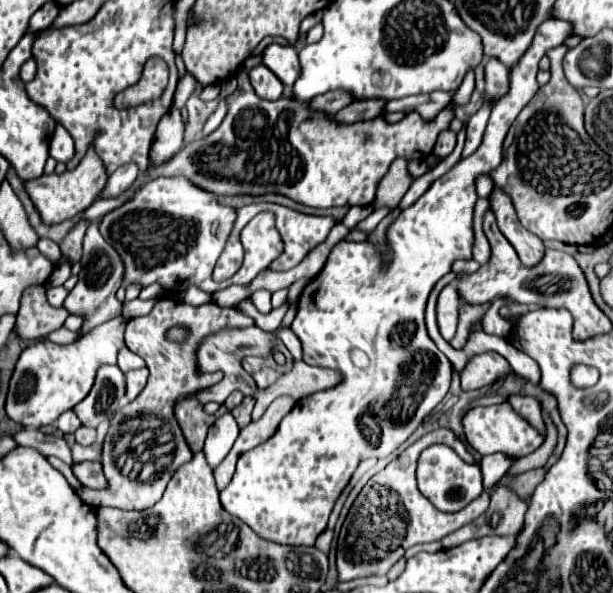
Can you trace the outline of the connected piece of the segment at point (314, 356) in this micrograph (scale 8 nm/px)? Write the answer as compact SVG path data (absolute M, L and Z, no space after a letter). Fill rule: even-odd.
M546 19L546 21L538 27L538 31L536 31L536 35L534 35L534 39L532 39L532 45L528 47L528 51L518 59L518 63L516 63L516 65L512 67L512 71L510 71L510 91L508 91L508 95L506 95L504 99L500 99L500 103L496 103L496 105L492 107L492 113L490 113L490 119L488 119L488 127L486 127L486 131L484 131L482 143L480 143L480 147L476 149L476 153L472 153L470 157L458 161L446 175L442 175L440 179L436 179L436 181L430 185L430 189L428 189L428 191L426 191L414 205L410 205L408 209L402 209L400 215L398 215L398 217L392 221L392 225L386 229L386 243L388 243L388 247L392 249L392 261L390 261L388 267L380 267L382 253L378 251L376 243L370 243L370 241L362 241L362 243L340 241L340 243L330 251L324 269L322 269L322 271L320 271L320 273L318 273L306 287L304 287L304 293L302 293L300 299L298 299L298 311L296 311L296 317L294 317L290 329L292 329L292 331L296 333L296 337L300 339L300 343L302 343L302 353L304 353L304 361L306 361L308 365L318 365L318 367L330 367L330 369L336 369L336 371L340 371L340 373L344 375L344 381L342 381L340 385L328 389L328 391L318 391L318 393L314 393L314 395L310 395L310 397L300 399L300 401L294 405L294 409L280 421L276 433L274 433L266 443L262 443L262 445L258 445L256 449L244 453L244 455L238 459L234 479L228 483L228 487L224 487L224 489L220 491L222 507L224 507L230 515L234 515L234 517L242 519L246 525L250 525L260 537L264 537L264 539L268 539L268 541L274 541L274 543L284 543L284 545L314 545L316 537L326 529L328 515L330 515L330 511L332 511L332 507L334 507L334 501L338 499L338 495L342 493L342 489L348 485L348 481L350 481L354 469L358 467L358 463L360 463L362 459L366 459L366 457L372 457L372 455L374 455L374 457L386 457L386 455L390 455L394 449L398 449L398 447L400 447L400 445L402 445L402 443L416 431L416 427L422 423L422 419L424 419L424 417L426 417L426 415L428 415L428 413L430 413L430 411L444 399L446 391L450 389L452 365L450 365L450 361L446 359L446 355L444 355L442 351L438 351L438 347L436 347L436 345L432 343L432 339L428 337L428 331L426 331L426 325L424 325L424 307L426 307L426 299L428 299L428 295L430 295L434 283L436 283L440 277L444 277L444 275L452 269L452 261L456 261L456 259L470 259L470 257L472 257L472 239L474 239L474 233L472 233L472 209L474 209L474 203L476 203L476 197L478 197L478 195L476 195L476 189L474 189L474 179L476 179L476 175L480 175L480 173L490 173L492 169L496 169L496 167L500 165L500 159L502 159L502 141L504 141L504 137L506 137L510 125L514 123L514 119L518 117L518 113L528 105L528 101L536 95L536 91L538 91L538 87L540 87L538 81L536 81L538 61L544 57L544 53L546 53L548 49L552 49L552 47L556 47L556 45L562 45L564 39L568 37L568 31L570 31L570 29L572 29L572 27L568 27L568 23L560 23L560 19ZM352 349L360 349L360 351L364 351L364 353L368 355L368 359L370 359L370 365L364 367L364 369L356 367L356 365L352 363L352 357L350 357Z

